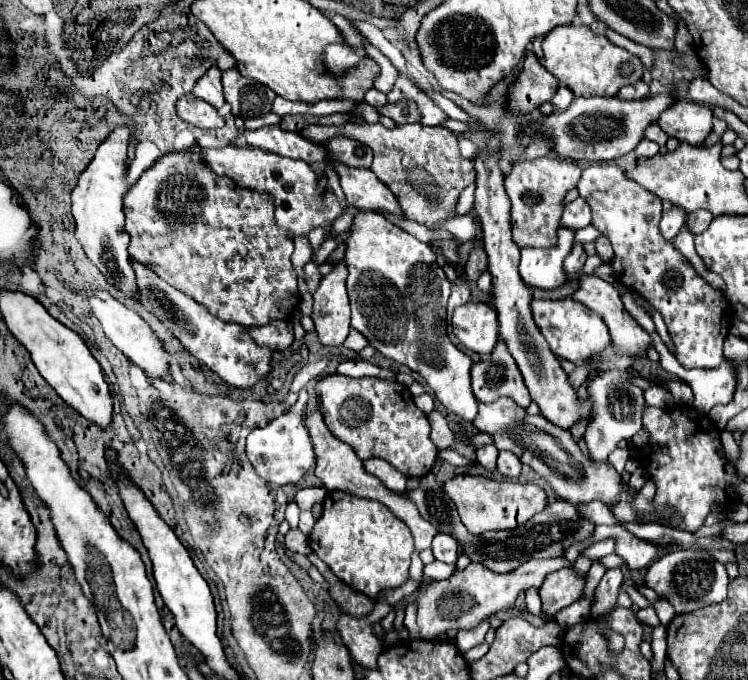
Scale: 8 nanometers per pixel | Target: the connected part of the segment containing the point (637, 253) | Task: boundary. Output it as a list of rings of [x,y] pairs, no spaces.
[[[598,163],[586,167],[582,171],[582,177],[578,181],[578,193],[586,199],[586,203],[592,209],[592,225],[610,239],[614,249],[612,267],[616,273],[616,279],[622,281],[630,291],[640,293],[666,321],[668,335],[674,343],[676,359],[684,369],[714,369],[724,361],[722,355],[722,343],[726,335],[730,333],[730,321],[732,321],[732,305],[726,301],[724,293],[708,285],[696,269],[690,265],[690,261],[674,249],[670,241],[666,241],[660,235],[658,221],[662,215],[662,201],[654,197],[654,193],[638,187],[638,183],[624,177],[622,169],[614,163],[602,167]]]

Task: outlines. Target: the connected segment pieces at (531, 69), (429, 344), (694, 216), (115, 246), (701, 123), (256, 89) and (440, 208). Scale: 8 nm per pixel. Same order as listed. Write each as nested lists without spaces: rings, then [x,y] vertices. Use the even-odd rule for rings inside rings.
[[[528,53],[522,63],[522,71],[518,71],[518,81],[512,85],[510,95],[510,107],[518,111],[532,111],[540,107],[544,101],[550,101],[558,89],[558,79],[540,63],[540,59],[534,53]]]
[[[368,211],[354,215],[344,245],[352,327],[360,331],[376,351],[420,373],[448,413],[472,421],[478,409],[470,387],[472,359],[458,351],[446,335],[450,281],[436,263],[432,247],[402,231],[384,215]]]
[[[694,211],[694,213],[690,213],[690,231],[694,233],[694,235],[698,235],[698,233],[702,233],[708,225],[710,225],[710,221],[712,221],[712,213],[708,213],[708,211]]]
[[[118,127],[110,137],[98,147],[96,157],[90,161],[86,171],[80,175],[78,185],[72,191],[72,215],[76,219],[76,239],[82,243],[88,259],[104,273],[104,277],[120,289],[124,295],[138,299],[136,273],[128,261],[128,233],[124,231],[122,197],[126,193],[126,147],[130,139],[128,127]]]
[[[676,101],[658,117],[658,125],[668,137],[702,145],[712,133],[712,109],[694,101]]]
[[[236,67],[222,73],[222,85],[226,103],[230,103],[234,117],[262,117],[270,113],[272,101],[276,99],[274,91],[254,79],[242,77]]]
[[[346,123],[340,127],[306,125],[298,131],[298,135],[316,145],[326,145],[332,137],[344,135],[372,147],[372,171],[376,177],[396,195],[406,219],[418,221],[428,229],[436,229],[440,221],[454,217],[454,207],[460,193],[474,183],[476,177],[472,161],[460,155],[454,133],[444,127],[426,127],[422,123],[396,125],[394,129],[388,129],[382,123]]]

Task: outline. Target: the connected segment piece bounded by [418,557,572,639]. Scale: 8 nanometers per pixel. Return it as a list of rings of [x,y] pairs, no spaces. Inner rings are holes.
[[[566,557],[546,559],[546,561],[526,561],[510,573],[492,573],[484,565],[468,565],[464,571],[454,571],[446,581],[436,581],[418,595],[418,627],[422,639],[436,639],[446,631],[469,630],[478,627],[484,619],[496,613],[504,613],[514,607],[520,591],[528,587],[538,587],[540,581],[552,571],[562,567],[572,567],[572,561]]]

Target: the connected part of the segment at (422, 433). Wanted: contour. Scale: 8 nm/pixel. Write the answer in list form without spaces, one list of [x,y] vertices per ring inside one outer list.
[[[326,375],[318,381],[316,393],[320,397],[320,411],[328,429],[346,445],[354,449],[360,459],[380,457],[392,463],[406,477],[424,477],[430,473],[438,449],[430,441],[430,423],[426,415],[414,405],[412,393],[400,383],[390,383],[374,377],[344,377]]]

